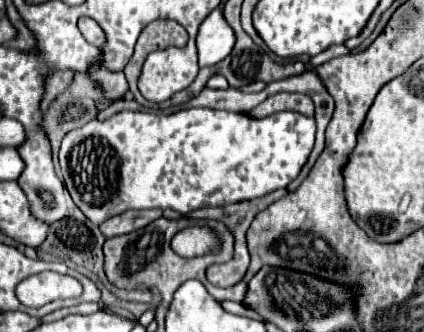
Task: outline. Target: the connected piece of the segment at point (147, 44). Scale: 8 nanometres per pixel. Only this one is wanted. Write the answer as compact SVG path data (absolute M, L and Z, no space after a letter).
M155 20L155 22L151 22L141 32L141 36L137 40L137 46L135 46L135 54L131 56L127 68L123 70L125 74L129 70L129 76L127 76L129 84L133 84L133 76L139 72L139 64L143 64L143 60L149 52L159 50L159 48L167 48L167 46L173 46L173 44L183 44L183 42L185 45L187 40L186 30L173 20Z

